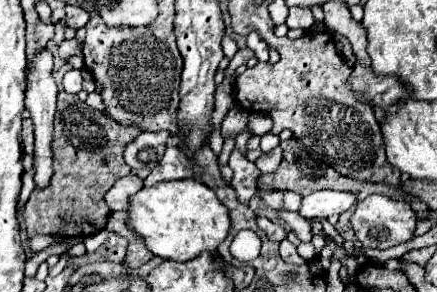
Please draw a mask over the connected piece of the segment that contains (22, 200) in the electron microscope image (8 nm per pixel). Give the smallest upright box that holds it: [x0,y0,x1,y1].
[18,170,34,214]

